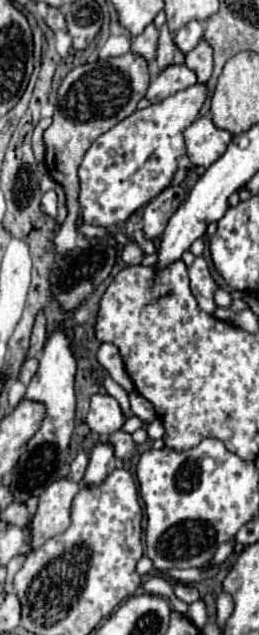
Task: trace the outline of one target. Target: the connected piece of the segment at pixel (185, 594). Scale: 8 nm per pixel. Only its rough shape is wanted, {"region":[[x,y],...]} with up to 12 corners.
{"region":[[182,583],[174,585],[178,599],[194,603],[198,591],[192,585]]}

